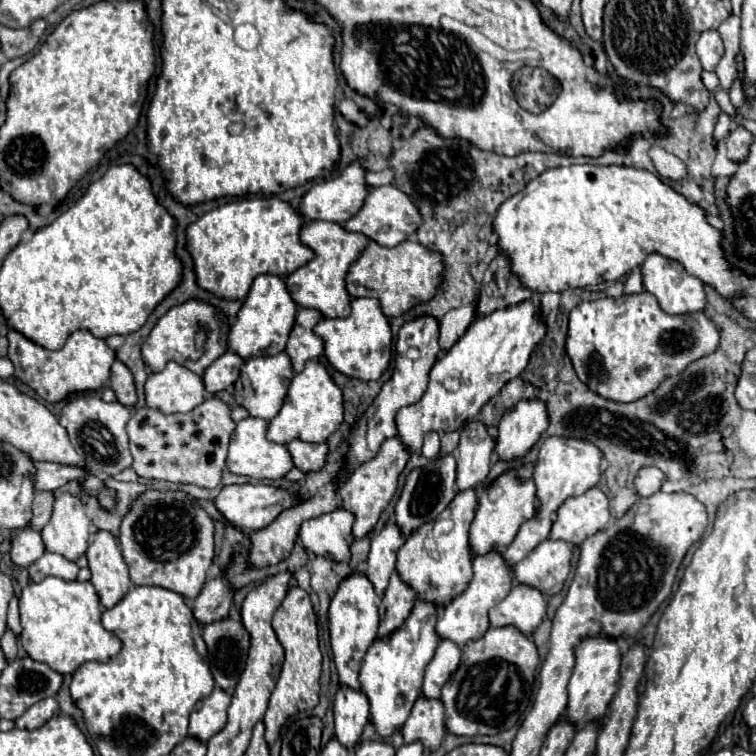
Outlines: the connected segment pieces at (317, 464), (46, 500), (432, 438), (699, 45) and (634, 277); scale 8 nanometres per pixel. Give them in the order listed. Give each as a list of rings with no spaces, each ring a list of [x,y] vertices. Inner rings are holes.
[[[292,440],[290,444],[286,444],[286,448],[290,450],[294,466],[300,468],[302,472],[320,470],[324,466],[326,454],[328,454],[328,444],[326,442],[312,444],[312,442],[304,442],[304,440]]]
[[[36,492],[34,496],[34,504],[32,504],[32,528],[34,530],[42,530],[44,524],[50,520],[52,516],[52,506],[54,506],[54,492]]]
[[[430,432],[426,434],[424,438],[424,446],[422,446],[422,454],[426,458],[436,458],[440,452],[440,436],[436,432]]]
[[[716,30],[702,32],[698,42],[696,42],[696,52],[698,52],[698,58],[702,62],[702,68],[704,70],[714,70],[716,64],[720,62],[720,58],[722,58],[722,54],[724,54],[720,34]]]
[[[636,268],[636,270],[632,270],[632,272],[628,274],[628,278],[626,278],[626,282],[624,282],[624,292],[626,292],[626,294],[638,294],[638,292],[642,292],[642,290],[644,290],[642,272],[640,272],[640,268]]]

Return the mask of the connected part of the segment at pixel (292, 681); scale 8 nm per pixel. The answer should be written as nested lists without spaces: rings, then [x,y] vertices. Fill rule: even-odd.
[[[294,586],[288,590],[284,602],[276,610],[272,618],[272,628],[280,640],[280,644],[286,650],[286,660],[282,664],[280,678],[276,682],[276,688],[270,696],[268,712],[264,716],[264,726],[266,726],[266,740],[272,744],[278,734],[280,726],[286,722],[288,716],[314,708],[318,704],[318,694],[320,694],[320,668],[322,668],[322,654],[318,646],[318,626],[316,626],[316,612],[310,600],[310,594],[304,592],[304,588]]]

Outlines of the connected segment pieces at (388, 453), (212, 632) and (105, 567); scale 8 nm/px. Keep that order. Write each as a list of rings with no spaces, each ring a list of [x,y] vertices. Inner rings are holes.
[[[396,436],[396,438],[390,438],[382,444],[380,452],[366,464],[358,466],[346,480],[346,484],[340,486],[340,494],[342,494],[342,508],[350,510],[356,520],[354,520],[354,528],[352,528],[352,534],[356,538],[364,538],[378,522],[380,514],[384,512],[384,508],[388,506],[388,502],[392,500],[392,496],[396,494],[396,488],[398,488],[398,478],[402,474],[402,470],[406,468],[410,460],[410,450],[408,446],[404,446],[404,442]]]
[[[224,618],[220,622],[206,624],[202,628],[202,636],[208,646],[210,668],[216,684],[232,694],[246,666],[250,634],[246,632],[242,622]]]
[[[98,530],[94,542],[86,550],[86,558],[92,570],[90,582],[94,584],[100,602],[106,608],[112,608],[132,586],[116,536],[106,530]]]

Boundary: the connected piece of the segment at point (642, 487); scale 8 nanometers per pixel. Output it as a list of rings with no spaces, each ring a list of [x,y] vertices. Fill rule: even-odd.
[[[642,468],[634,478],[634,490],[640,498],[648,498],[660,490],[664,474],[658,468]]]

